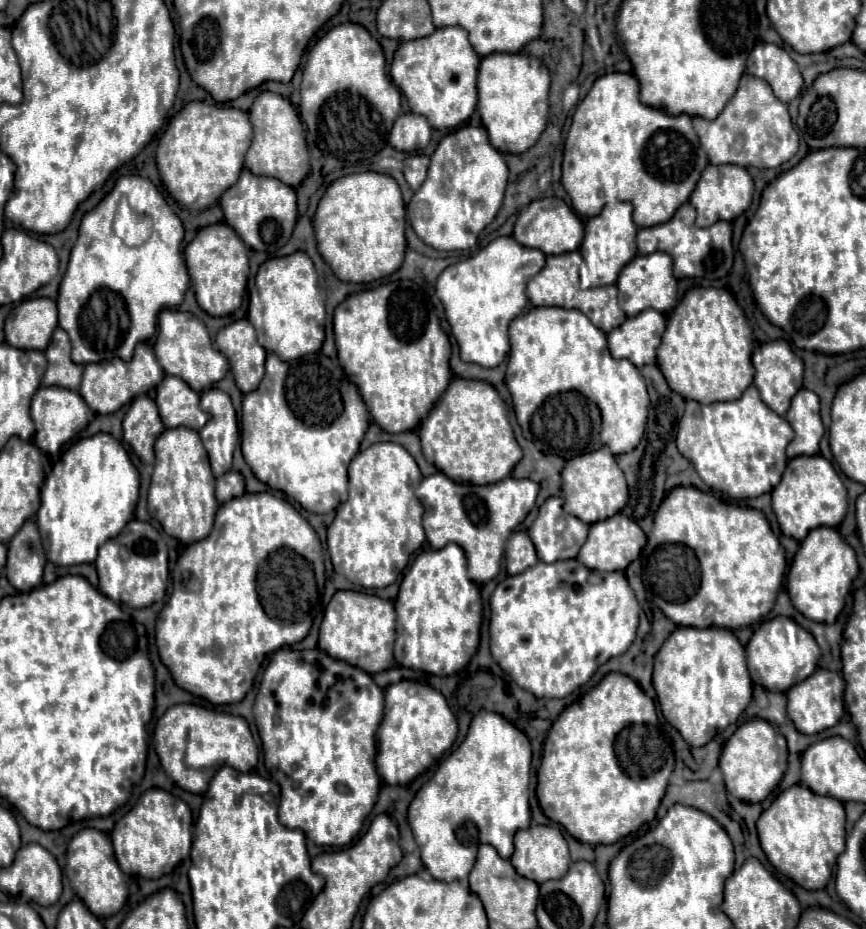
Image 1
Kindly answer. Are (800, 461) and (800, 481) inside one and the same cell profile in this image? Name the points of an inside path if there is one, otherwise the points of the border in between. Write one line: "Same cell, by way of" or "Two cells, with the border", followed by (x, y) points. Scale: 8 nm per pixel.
Same cell, by way of (801, 471)

